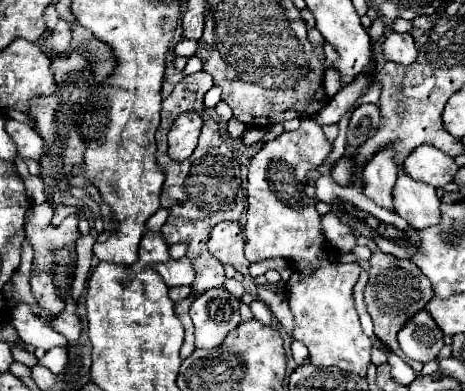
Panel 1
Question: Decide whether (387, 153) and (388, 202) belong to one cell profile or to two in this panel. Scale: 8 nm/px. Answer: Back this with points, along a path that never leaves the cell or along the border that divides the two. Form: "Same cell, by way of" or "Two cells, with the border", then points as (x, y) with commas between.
Same cell, by way of (385, 178)

